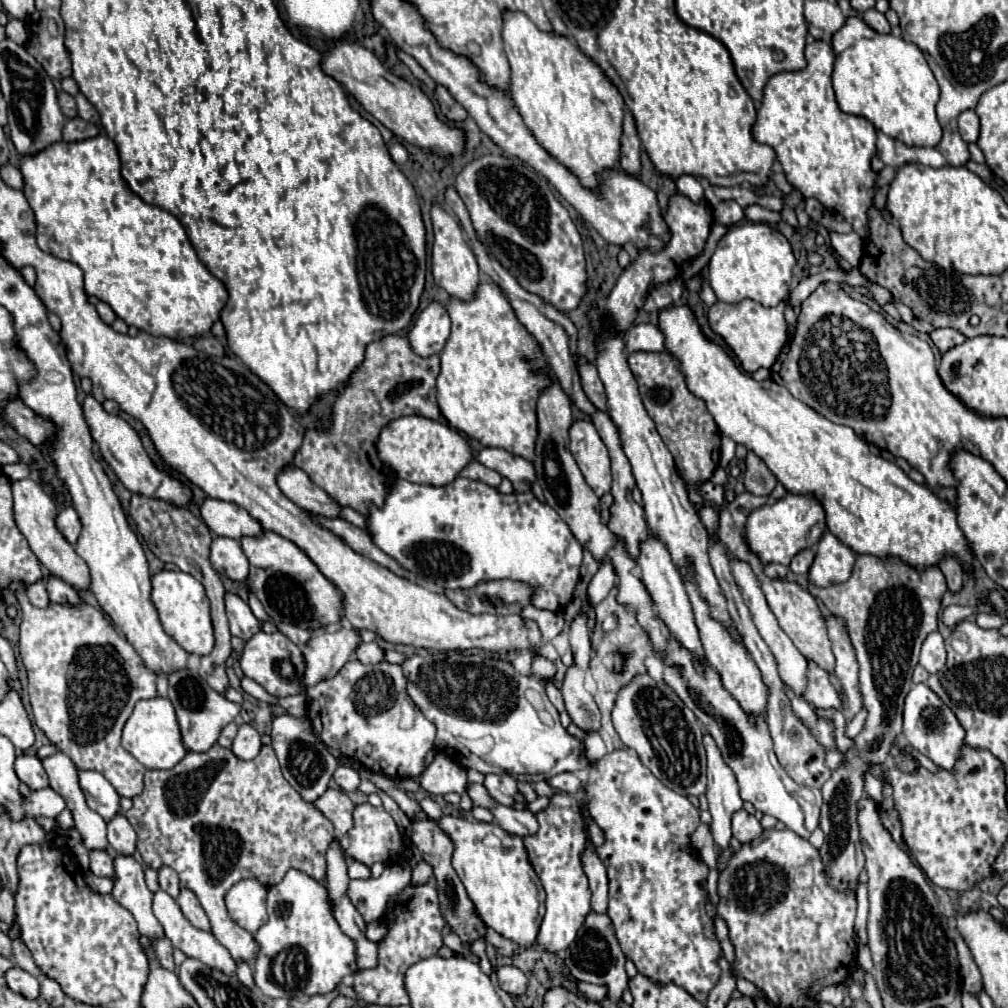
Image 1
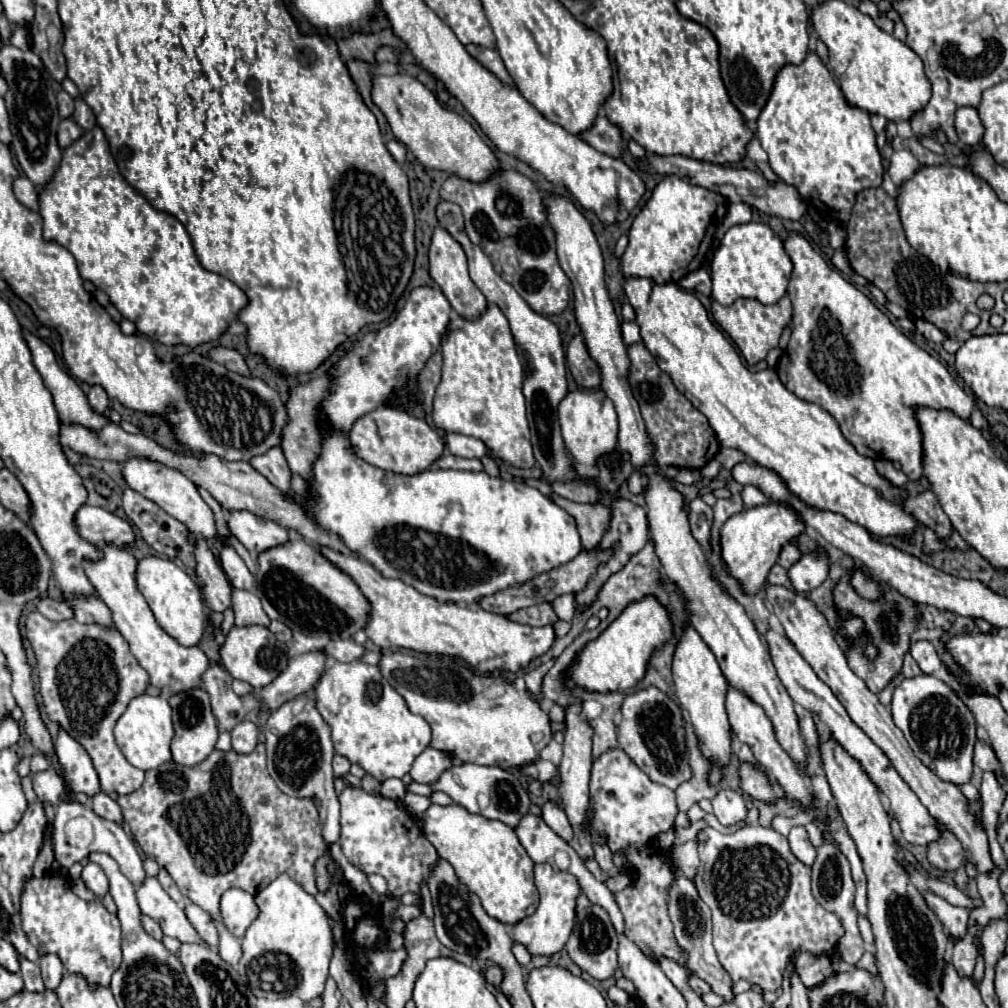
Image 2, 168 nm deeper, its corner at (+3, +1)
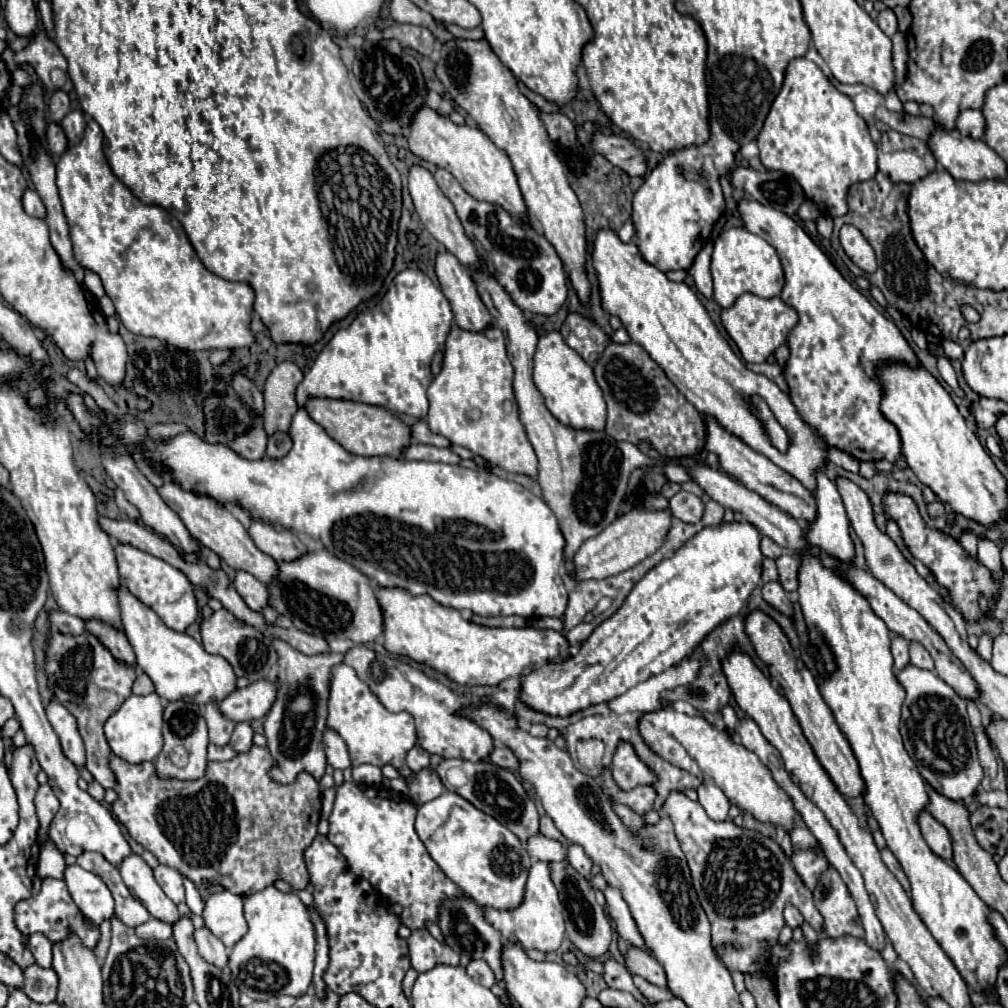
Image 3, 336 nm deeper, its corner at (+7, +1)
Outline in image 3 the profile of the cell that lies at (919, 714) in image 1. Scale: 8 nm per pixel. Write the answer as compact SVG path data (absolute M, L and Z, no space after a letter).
M907 664L903 670L899 670L897 678L907 692L903 708L901 708L901 736L903 736L907 752L911 754L911 760L917 764L917 770L921 772L925 782L935 792L943 794L949 800L967 800L967 798L975 796L977 788L983 780L983 768L977 758L975 734L969 724L965 700L947 682L937 678L937 674L923 670L923 668L917 668L917 666L911 666L911 664Z

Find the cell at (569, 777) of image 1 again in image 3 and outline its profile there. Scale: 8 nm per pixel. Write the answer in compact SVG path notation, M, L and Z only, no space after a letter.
M495 744L493 746L493 750L491 750L491 754L489 754L489 760L493 762L493 764L497 764L497 766L501 766L501 768L507 768L507 770L515 770L517 768L517 758L513 756L513 752L507 748L507 746L503 746L503 744Z

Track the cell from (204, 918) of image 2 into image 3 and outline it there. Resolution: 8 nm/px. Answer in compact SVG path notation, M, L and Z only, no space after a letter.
M207 928L195 930L195 942L199 946L199 954L203 960L219 968L227 966L227 950L223 942L219 942L219 938L215 938Z

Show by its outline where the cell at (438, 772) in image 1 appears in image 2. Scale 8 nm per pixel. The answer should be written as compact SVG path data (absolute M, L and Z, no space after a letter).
M427 748L415 758L415 764L409 774L419 784L435 784L441 778L443 770L449 770L451 766L453 764L449 754L443 754L441 750L435 748Z

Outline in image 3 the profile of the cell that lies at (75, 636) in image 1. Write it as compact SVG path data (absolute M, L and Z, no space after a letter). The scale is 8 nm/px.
M53 632L45 654L45 674L55 698L77 718L79 734L87 752L87 770L103 788L115 788L115 776L109 768L111 748L103 734L103 724L131 696L131 686L137 676L135 670L113 658L93 634L63 636L61 632Z

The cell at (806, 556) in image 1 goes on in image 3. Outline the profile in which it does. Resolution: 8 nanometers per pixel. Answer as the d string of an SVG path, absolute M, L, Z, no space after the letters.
M763 536L761 538L761 552L763 552L763 556L767 556L767 558L779 558L781 554L783 554L783 548L781 546L777 546L771 538L767 538L767 536Z

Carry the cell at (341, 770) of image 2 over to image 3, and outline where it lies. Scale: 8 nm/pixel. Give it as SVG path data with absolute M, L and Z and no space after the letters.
M325 728L325 732L323 732L323 748L325 748L325 754L327 754L327 762L333 768L345 770L345 768L351 766L347 744L343 742L343 738L339 738L339 734L335 734L335 730Z

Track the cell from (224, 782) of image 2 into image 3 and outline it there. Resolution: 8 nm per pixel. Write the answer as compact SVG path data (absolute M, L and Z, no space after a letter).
M251 746L249 752L243 752L243 754L237 754L233 760L229 762L209 762L207 764L207 774L199 780L193 780L193 782L181 782L181 780L171 780L171 778L159 778L155 774L155 768L153 768L153 762L141 762L141 764L129 764L129 762L123 762L121 758L117 756L109 756L109 766L117 778L117 786L115 786L115 792L117 792L117 800L111 804L111 810L113 814L117 816L117 820L127 828L127 832L131 834L133 840L137 840L141 846L145 846L147 850L151 850L161 864L167 864L171 868L175 868L177 872L181 872L183 876L191 878L199 888L209 882L209 880L217 880L217 882L223 882L223 886L227 888L233 894L237 894L241 897L254 894L259 890L265 890L269 884L273 884L277 878L283 878L287 880L293 888L297 890L303 890L309 882L309 874L307 874L307 868L305 868L305 860L303 860L303 850L311 844L311 840L317 836L317 822L319 822L319 814L321 814L321 786L319 782L309 774L309 772L299 772L295 782L291 784L279 784L275 782L271 776L269 776L269 770L271 766L275 766L275 760L271 758L271 752L267 750L267 746Z

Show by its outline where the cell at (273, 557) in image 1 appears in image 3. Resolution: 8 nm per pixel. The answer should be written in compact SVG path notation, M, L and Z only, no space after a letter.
M319 550L295 562L279 562L277 566L279 576L267 586L271 592L271 606L279 614L291 618L295 628L323 638L347 638L355 644L381 638L383 610L375 598L371 580L349 562L339 560L327 550Z

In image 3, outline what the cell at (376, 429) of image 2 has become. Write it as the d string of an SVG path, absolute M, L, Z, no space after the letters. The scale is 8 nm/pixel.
M311 396L305 402L305 410L313 422L317 422L333 440L337 440L347 452L359 456L401 456L401 448L411 442L411 430L391 412L381 406L351 402L351 400L331 400Z

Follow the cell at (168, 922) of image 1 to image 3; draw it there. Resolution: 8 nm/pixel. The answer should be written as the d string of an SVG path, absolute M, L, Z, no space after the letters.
M139 854L127 856L119 864L119 872L129 892L149 910L153 918L169 924L179 920L177 906L165 896L165 892L153 878L153 870L145 864L145 860Z

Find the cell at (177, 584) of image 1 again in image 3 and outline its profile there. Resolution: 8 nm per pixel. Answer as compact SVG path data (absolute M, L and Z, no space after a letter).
M115 544L115 556L117 556L121 584L133 596L137 596L143 604L153 608L157 612L157 616L171 630L185 632L185 628L195 622L195 618L197 618L197 602L195 602L193 586L191 586L191 582L187 580L187 576L181 570L173 568L165 560L155 558L155 556L139 550L139 548L131 546L131 544Z

